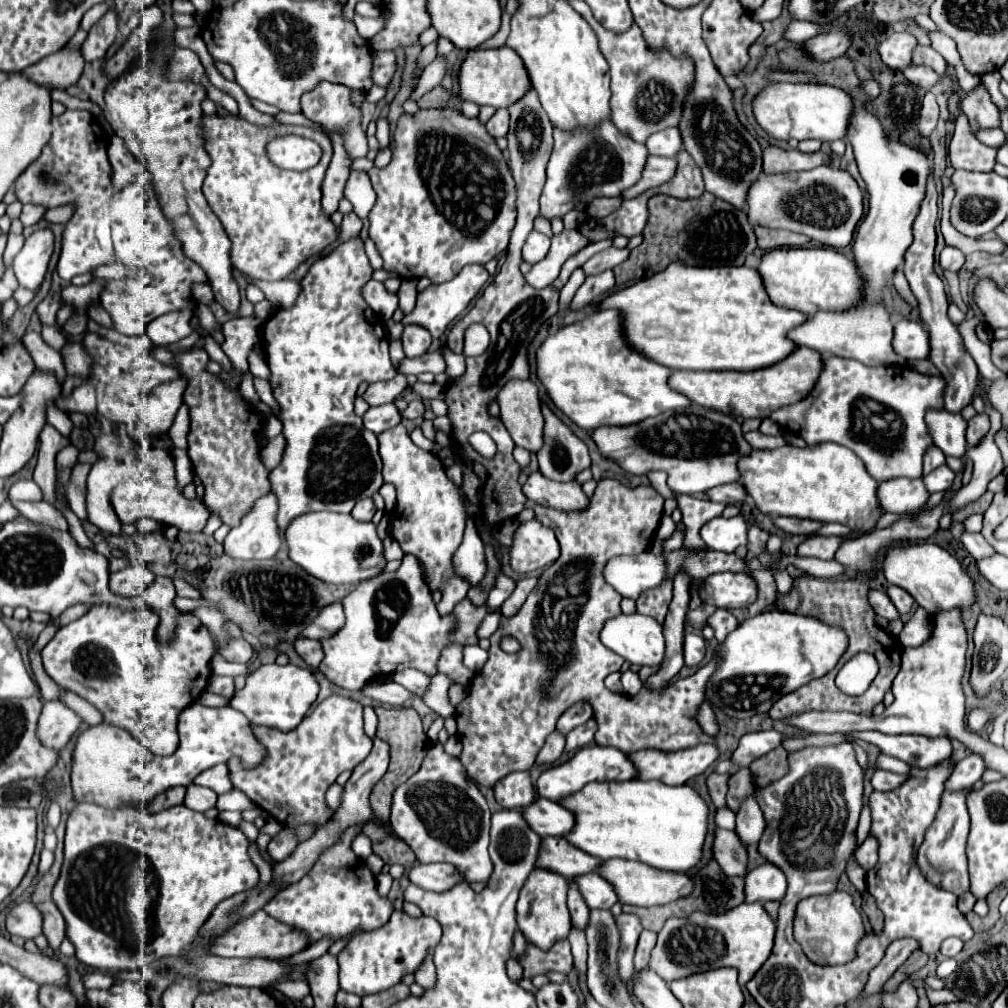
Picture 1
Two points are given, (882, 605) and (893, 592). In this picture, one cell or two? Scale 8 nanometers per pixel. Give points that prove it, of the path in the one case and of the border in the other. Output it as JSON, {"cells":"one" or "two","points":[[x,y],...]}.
{"cells":"two","points":[[886,592],[889,596],[889,599],[891,599],[891,601],[893,602],[893,605],[895,605],[895,607],[897,608],[897,611],[904,618]]}

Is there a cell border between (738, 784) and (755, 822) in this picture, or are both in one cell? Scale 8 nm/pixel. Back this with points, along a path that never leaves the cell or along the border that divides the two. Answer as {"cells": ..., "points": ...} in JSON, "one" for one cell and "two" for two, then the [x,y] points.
{"cells":"two","points":[[736,812],[738,812],[738,810],[740,809],[744,796],[755,794]]}

